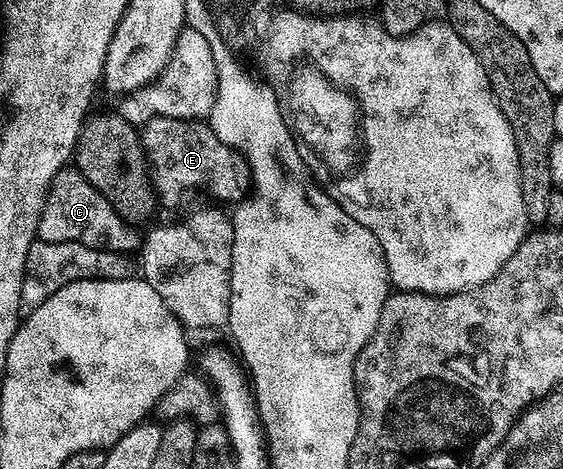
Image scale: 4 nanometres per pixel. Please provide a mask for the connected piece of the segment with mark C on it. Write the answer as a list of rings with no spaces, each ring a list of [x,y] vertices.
[[[63,167],[52,179],[50,190],[40,215],[37,240],[48,243],[72,243],[78,241],[84,247],[103,249],[113,253],[133,254],[140,245],[139,230],[122,221],[113,207],[94,187],[84,179],[77,168]]]

